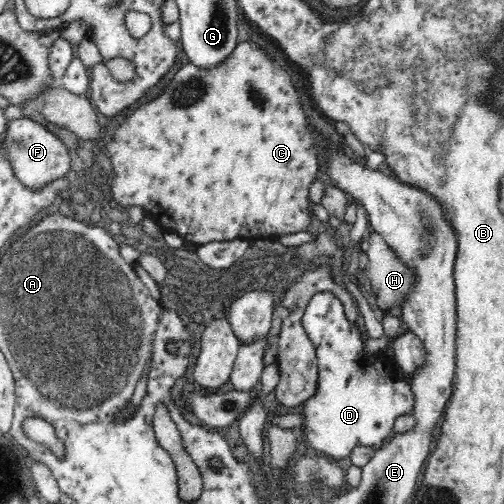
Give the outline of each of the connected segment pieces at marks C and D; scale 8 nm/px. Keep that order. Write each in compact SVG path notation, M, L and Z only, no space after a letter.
M242 36L234 50L219 61L212 64L210 68L202 68L191 62L186 63L181 69L175 72L170 83L164 91L149 103L136 106L130 116L126 116L113 132L111 139L105 144L105 148L110 154L112 166L114 166L114 182L112 182L112 194L114 200L120 202L122 206L142 206L158 224L161 229L170 233L178 234L184 241L194 244L194 246L204 246L214 242L230 242L242 238L252 241L257 238L274 240L279 236L302 233L303 230L310 230L308 226L312 224L313 203L310 196L310 184L320 178L322 168L322 148L318 134L312 130L308 116L302 106L302 98L298 88L292 82L292 76L276 62L264 48L260 48L260 42L254 42Z
M328 291L317 292L309 300L302 316L302 327L315 348L320 376L317 395L303 404L301 412L305 418L303 428L305 428L307 446L326 455L334 463L341 463L356 446L370 446L377 451L390 438L395 420L402 415L411 415L416 404L411 385L401 377L392 375L388 370L390 365L381 360L379 355L366 354L361 333L352 323L356 321L347 320L342 301Z

